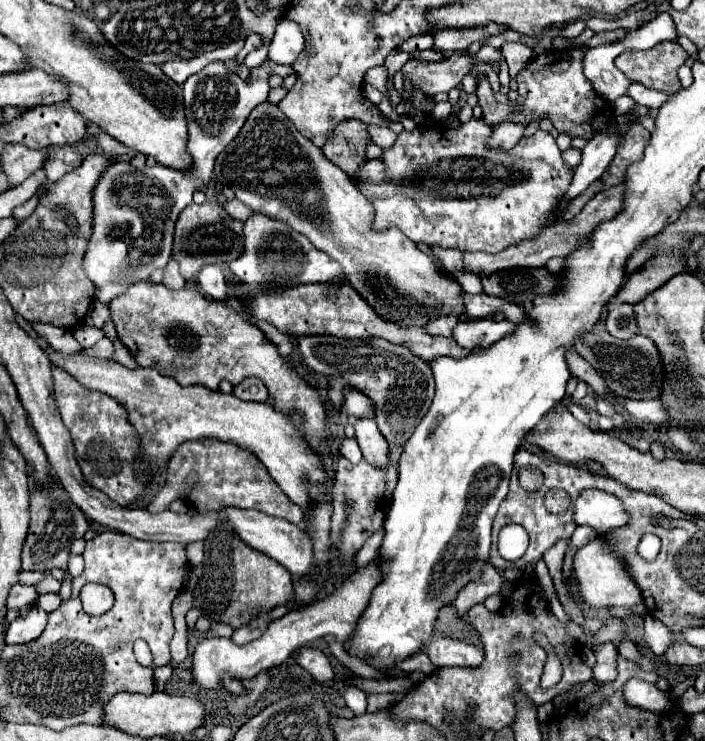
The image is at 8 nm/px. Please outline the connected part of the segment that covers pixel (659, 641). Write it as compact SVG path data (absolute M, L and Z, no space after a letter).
M646 614L644 620L646 620L644 640L646 640L646 644L650 646L650 650L652 650L654 654L662 656L662 654L668 650L668 646L674 642L676 634L674 634L664 622L652 618L652 614Z

